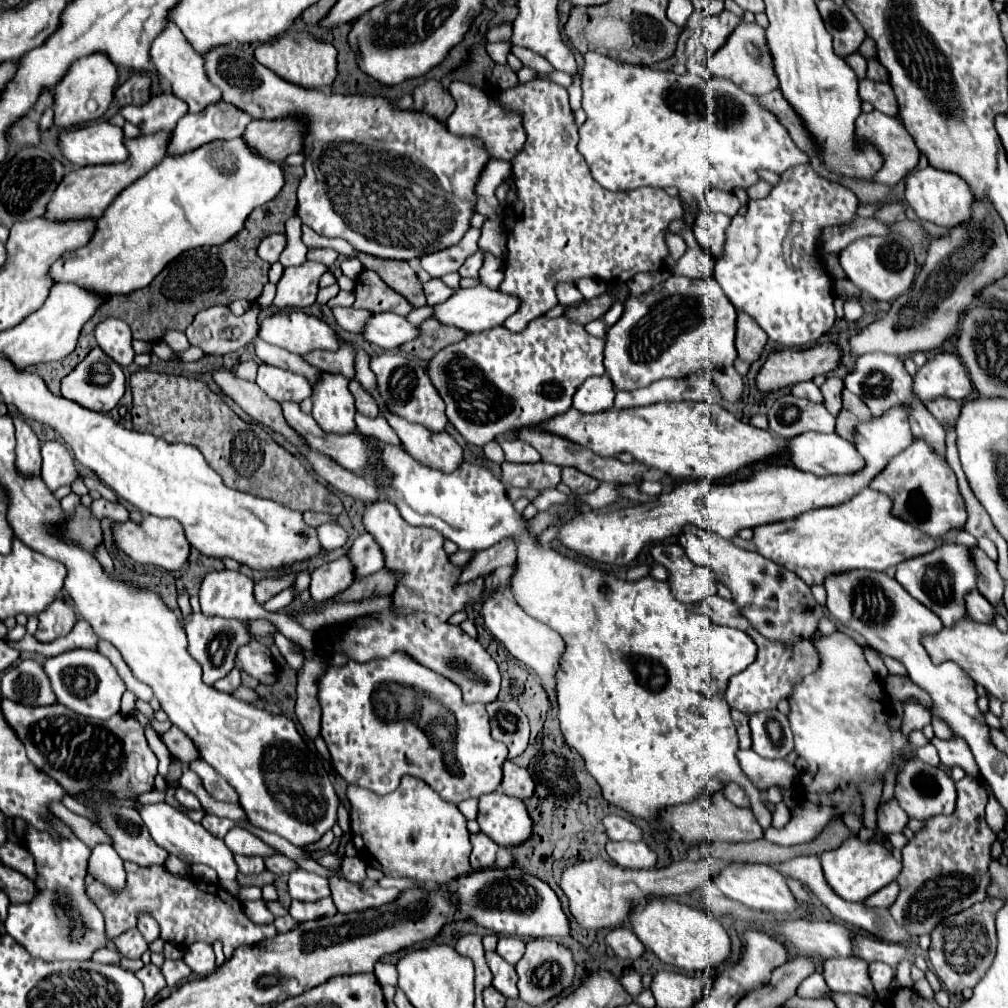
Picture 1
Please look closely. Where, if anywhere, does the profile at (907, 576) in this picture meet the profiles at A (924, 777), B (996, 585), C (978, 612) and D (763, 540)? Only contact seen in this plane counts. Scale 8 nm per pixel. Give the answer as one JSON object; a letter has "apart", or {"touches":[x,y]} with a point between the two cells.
{"A":"apart","B":{"touches":[973,568]},"C":{"touches":[964,600]},"D":{"touches":[924,554]}}

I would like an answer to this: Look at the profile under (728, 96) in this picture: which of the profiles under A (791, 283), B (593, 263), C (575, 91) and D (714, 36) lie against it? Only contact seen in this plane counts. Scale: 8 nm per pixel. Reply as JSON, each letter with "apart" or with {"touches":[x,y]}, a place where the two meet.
{"A":{"touches":[793,165]},"B":{"touches":[602,184]},"C":{"touches":[582,90]},"D":"apart"}

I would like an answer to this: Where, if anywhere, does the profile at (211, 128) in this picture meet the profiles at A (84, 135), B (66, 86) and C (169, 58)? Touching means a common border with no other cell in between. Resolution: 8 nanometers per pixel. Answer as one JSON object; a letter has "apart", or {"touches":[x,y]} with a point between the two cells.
{"A":"apart","B":"apart","C":{"touches":[204,106]}}

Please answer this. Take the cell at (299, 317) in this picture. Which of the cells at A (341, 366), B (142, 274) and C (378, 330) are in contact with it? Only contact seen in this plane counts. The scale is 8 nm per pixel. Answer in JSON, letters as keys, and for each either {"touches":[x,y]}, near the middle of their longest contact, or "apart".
{"A":{"touches":[321,349]},"B":"apart","C":"apart"}

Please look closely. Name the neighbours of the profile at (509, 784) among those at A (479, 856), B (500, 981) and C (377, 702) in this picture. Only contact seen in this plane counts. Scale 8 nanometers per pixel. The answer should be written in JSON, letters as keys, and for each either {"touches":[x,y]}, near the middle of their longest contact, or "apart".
{"A":"apart","B":"apart","C":{"touches":[501,773]}}

